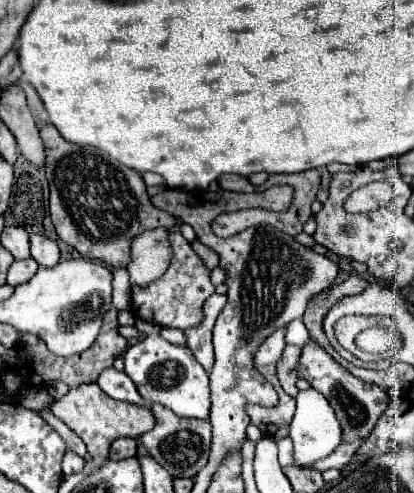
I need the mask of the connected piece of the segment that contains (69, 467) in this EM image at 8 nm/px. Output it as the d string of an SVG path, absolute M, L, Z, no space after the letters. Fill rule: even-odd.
M67 451L67 453L63 455L63 461L61 461L61 469L63 469L63 475L79 473L79 471L83 469L83 465L85 465L85 461L83 461L79 455L75 455L73 451Z

